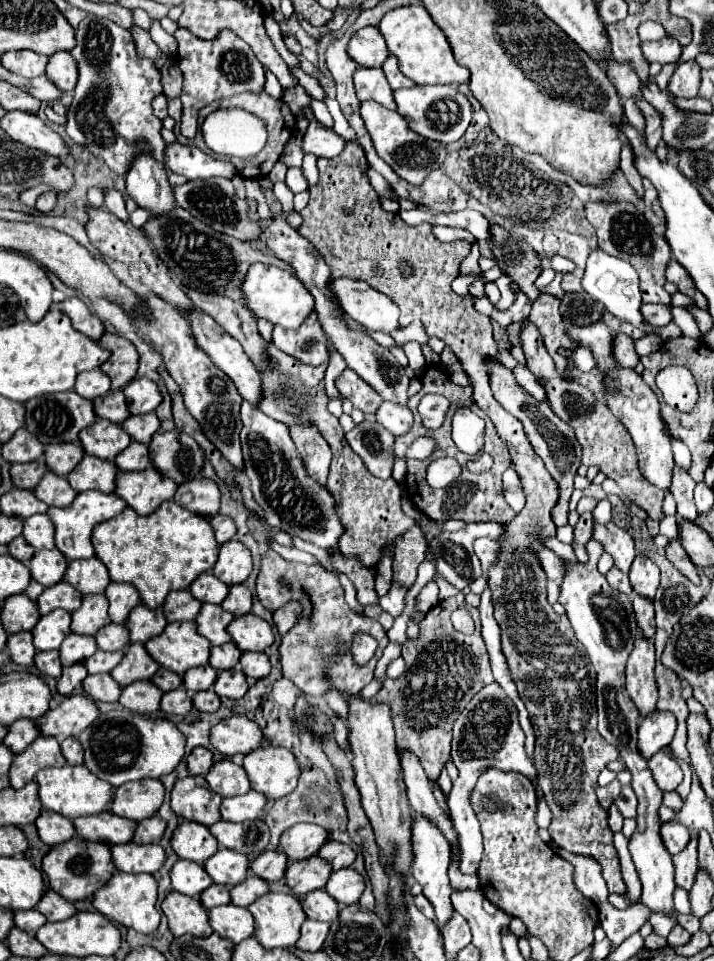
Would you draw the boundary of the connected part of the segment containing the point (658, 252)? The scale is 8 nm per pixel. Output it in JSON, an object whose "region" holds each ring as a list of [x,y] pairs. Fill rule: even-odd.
{"region":[[[585,202],[585,214],[591,226],[597,230],[599,236],[599,248],[605,254],[617,256],[627,260],[639,274],[639,288],[643,294],[643,302],[653,302],[653,304],[671,304],[671,294],[665,292],[665,268],[667,262],[671,260],[669,254],[669,244],[665,242],[663,236],[657,236],[651,230],[651,224],[645,220],[643,212],[631,204],[631,202]]]}

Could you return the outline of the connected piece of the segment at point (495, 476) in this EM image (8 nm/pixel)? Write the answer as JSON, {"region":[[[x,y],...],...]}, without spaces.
{"region":[[[487,422],[487,438],[485,438],[485,452],[493,456],[495,464],[489,472],[485,474],[471,474],[471,472],[463,472],[461,478],[457,482],[453,482],[453,486],[447,486],[443,490],[433,490],[427,480],[425,480],[425,468],[427,468],[427,460],[419,462],[419,460],[407,460],[407,492],[413,500],[413,504],[431,520],[435,522],[447,522],[447,520],[463,520],[463,522],[485,522],[485,520],[495,520],[495,522],[511,522],[515,512],[509,508],[509,504],[503,498],[503,488],[501,488],[501,474],[511,466],[509,462],[509,450],[505,450],[505,444],[501,442],[501,438],[497,438],[495,426],[493,422]]]}

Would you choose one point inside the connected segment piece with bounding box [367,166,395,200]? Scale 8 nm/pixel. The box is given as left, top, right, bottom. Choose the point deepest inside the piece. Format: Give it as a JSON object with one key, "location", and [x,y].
{"location":[381,186]}

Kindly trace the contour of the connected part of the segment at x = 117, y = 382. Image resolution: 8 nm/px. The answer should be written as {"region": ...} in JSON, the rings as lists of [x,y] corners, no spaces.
{"region":[[[109,332],[99,338],[99,346],[111,352],[111,358],[101,366],[101,370],[111,378],[111,388],[127,386],[135,378],[139,366],[139,354],[135,346],[129,340]]]}

